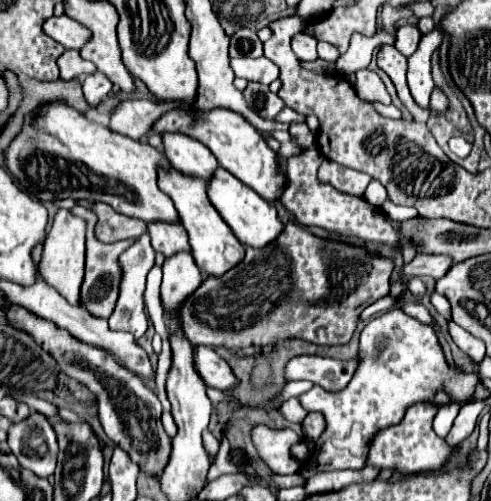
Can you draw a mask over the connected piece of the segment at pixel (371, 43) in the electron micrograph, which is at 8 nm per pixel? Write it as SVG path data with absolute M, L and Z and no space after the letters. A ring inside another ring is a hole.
M381 30L374 37L364 37L364 35L352 35L352 43L348 47L348 53L340 55L340 59L336 61L336 71L346 75L346 73L356 73L364 67L370 65L372 59L372 51L376 47L382 45L394 45L396 36Z

